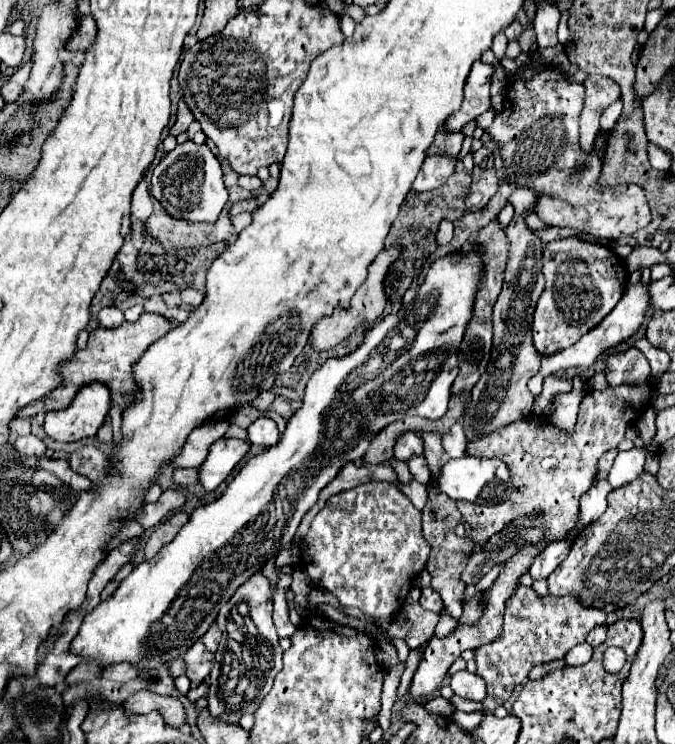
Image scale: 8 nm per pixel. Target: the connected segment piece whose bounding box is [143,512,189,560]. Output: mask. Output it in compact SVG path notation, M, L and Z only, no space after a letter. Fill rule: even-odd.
M177 512L177 514L173 514L171 518L163 520L159 526L155 526L153 532L149 534L147 544L145 544L145 550L143 550L145 558L147 558L147 560L153 558L163 544L171 542L171 540L175 538L175 534L181 530L181 526L187 522L187 518L189 518L189 516L187 516L185 512Z

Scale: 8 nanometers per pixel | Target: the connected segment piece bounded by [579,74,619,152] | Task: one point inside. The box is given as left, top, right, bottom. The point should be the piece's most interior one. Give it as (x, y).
(600, 92)

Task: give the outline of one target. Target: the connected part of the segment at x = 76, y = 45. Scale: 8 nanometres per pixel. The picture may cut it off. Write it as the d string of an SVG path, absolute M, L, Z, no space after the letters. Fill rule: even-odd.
M79 14L79 30L75 30L75 38L67 42L67 50L83 52L95 38L95 20L91 16Z

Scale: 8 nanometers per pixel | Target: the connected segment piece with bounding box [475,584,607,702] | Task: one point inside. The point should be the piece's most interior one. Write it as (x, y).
(537, 630)

